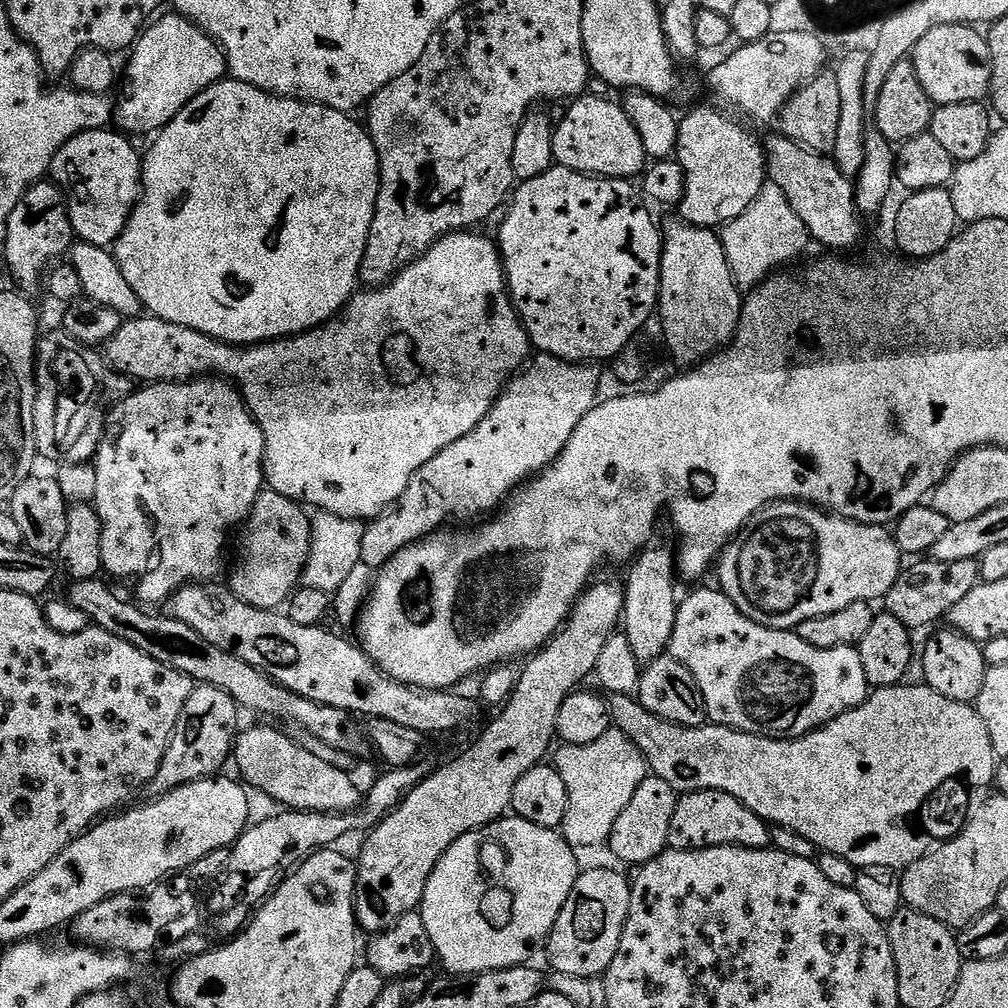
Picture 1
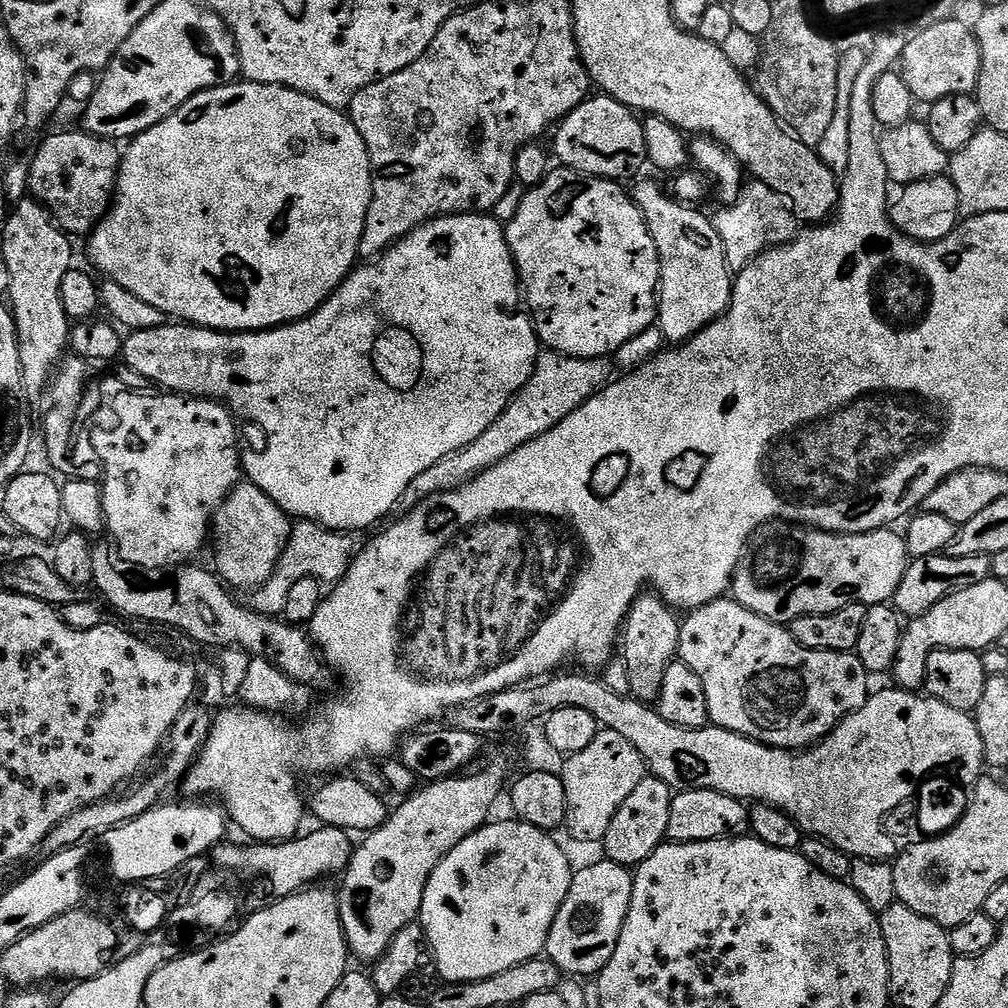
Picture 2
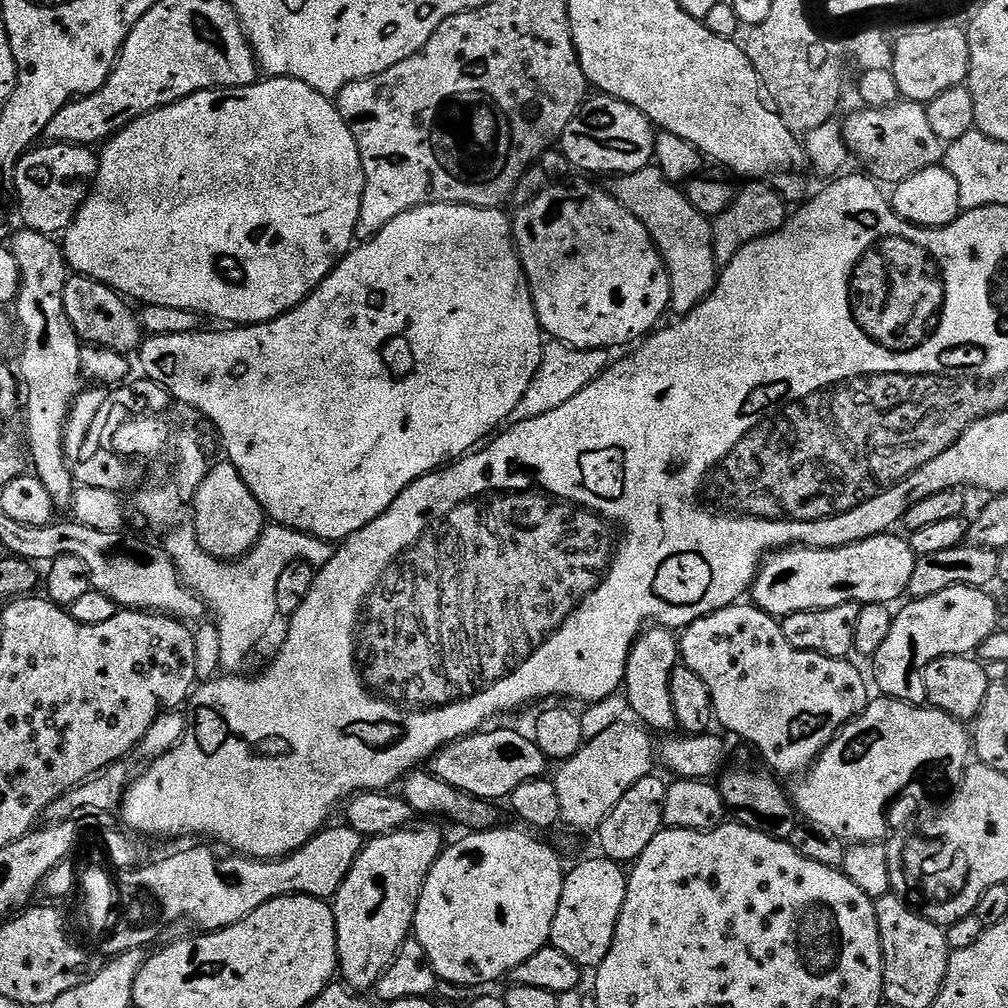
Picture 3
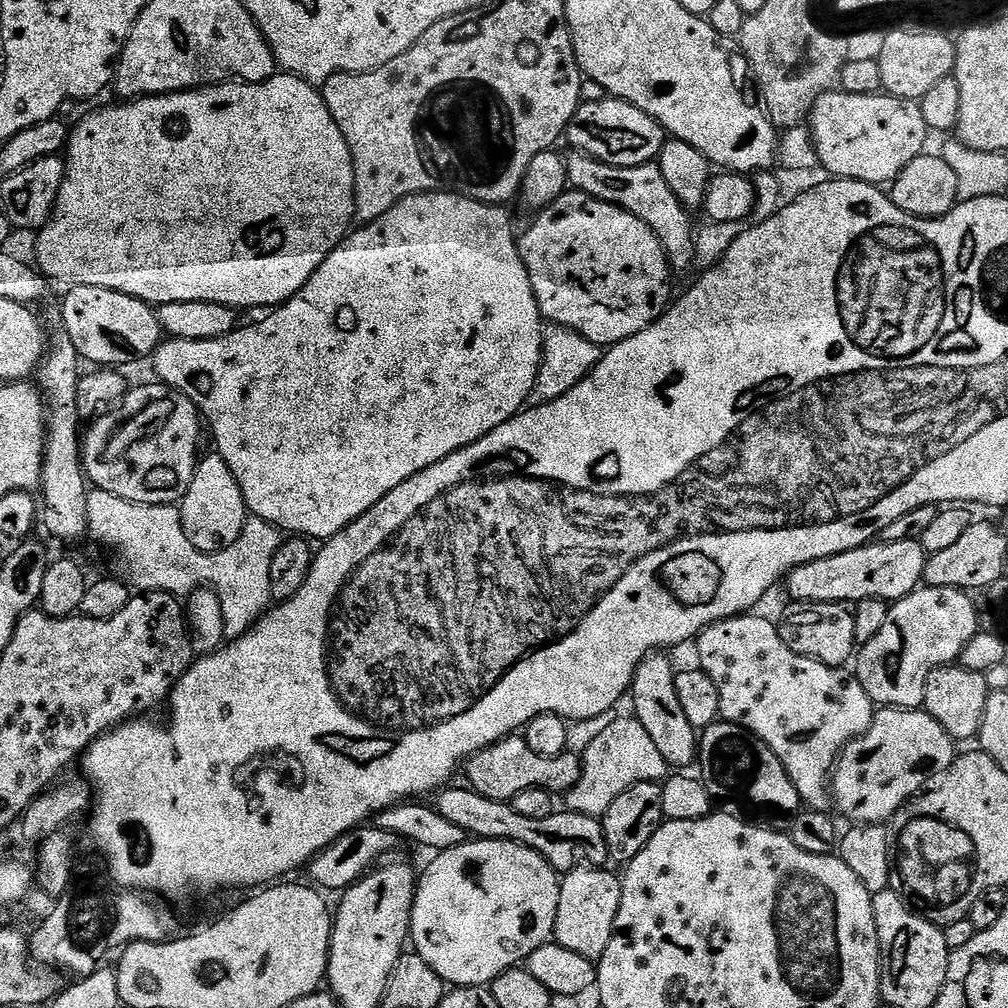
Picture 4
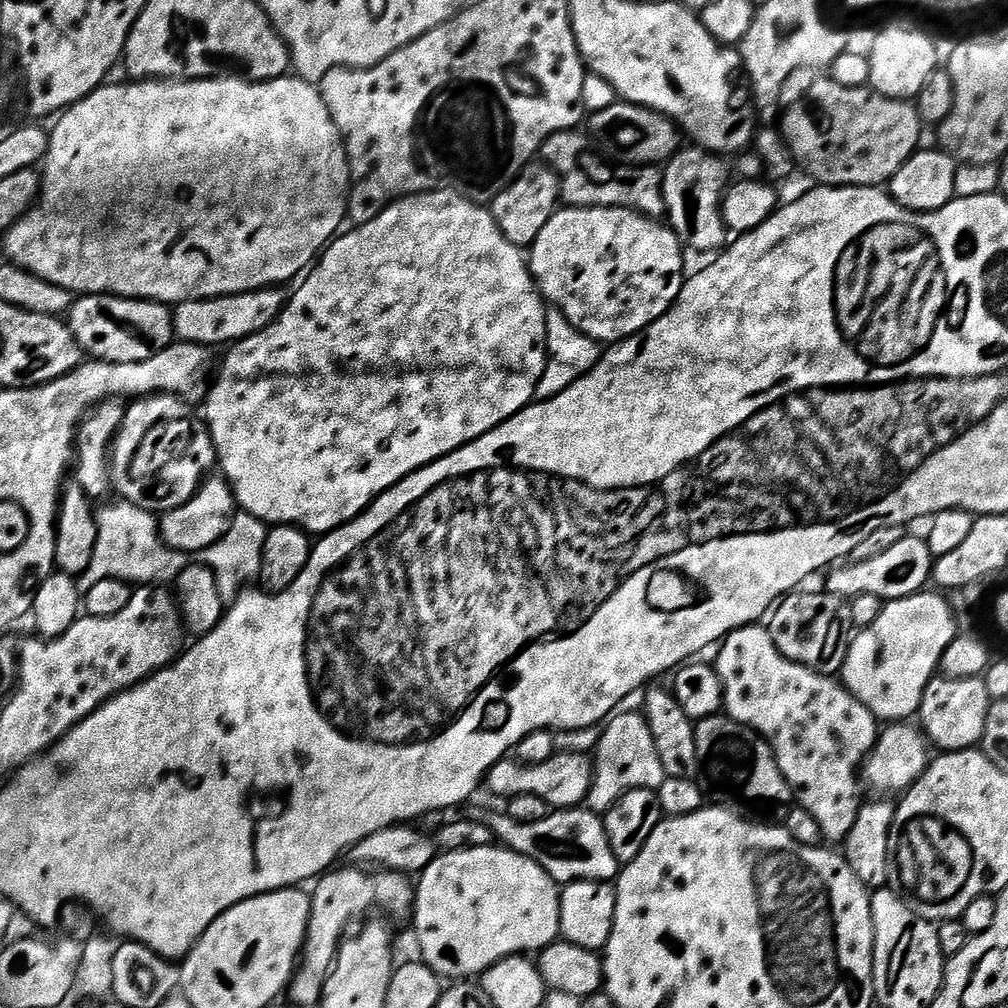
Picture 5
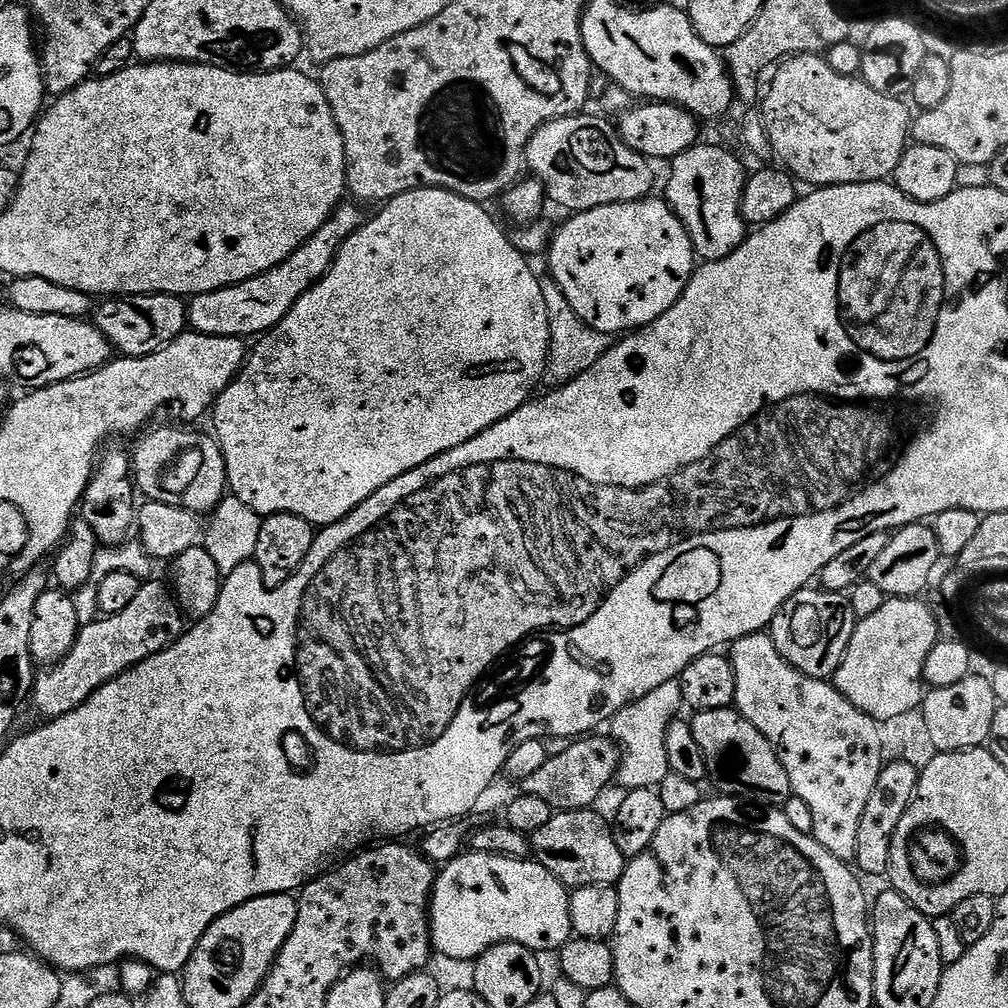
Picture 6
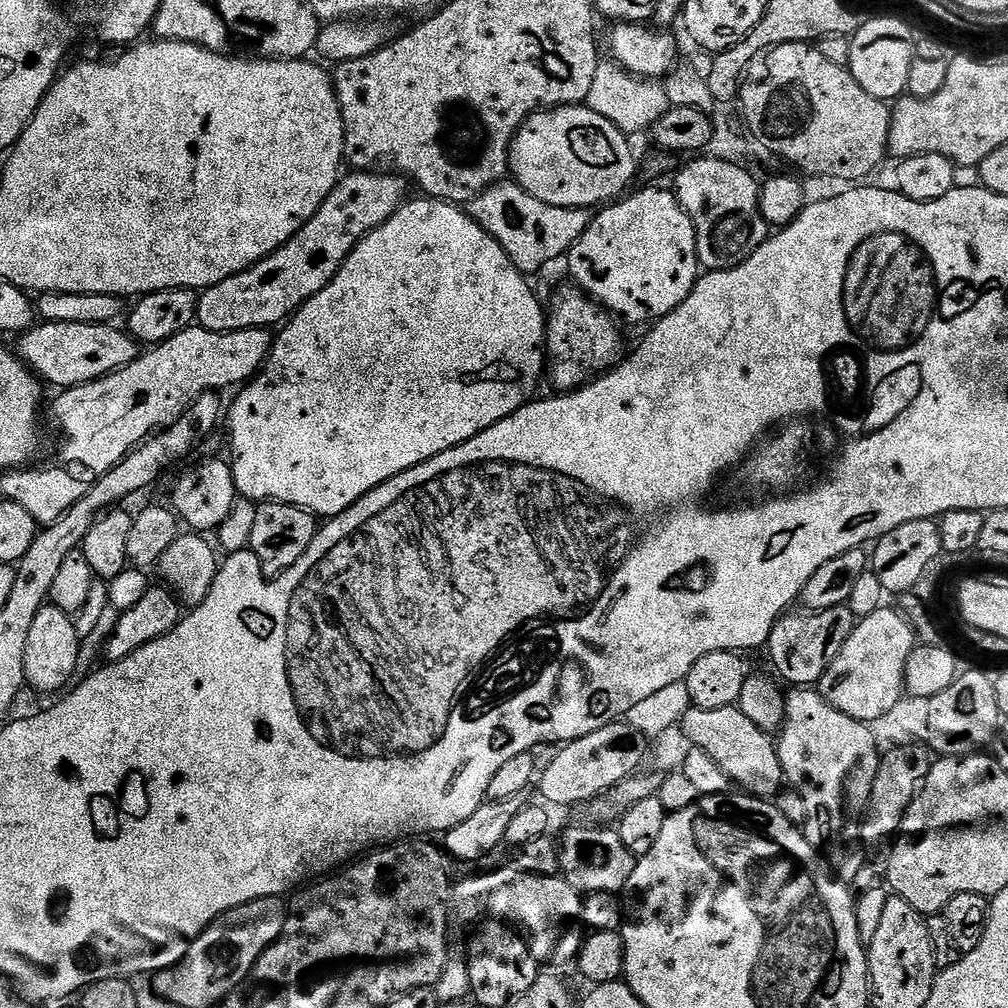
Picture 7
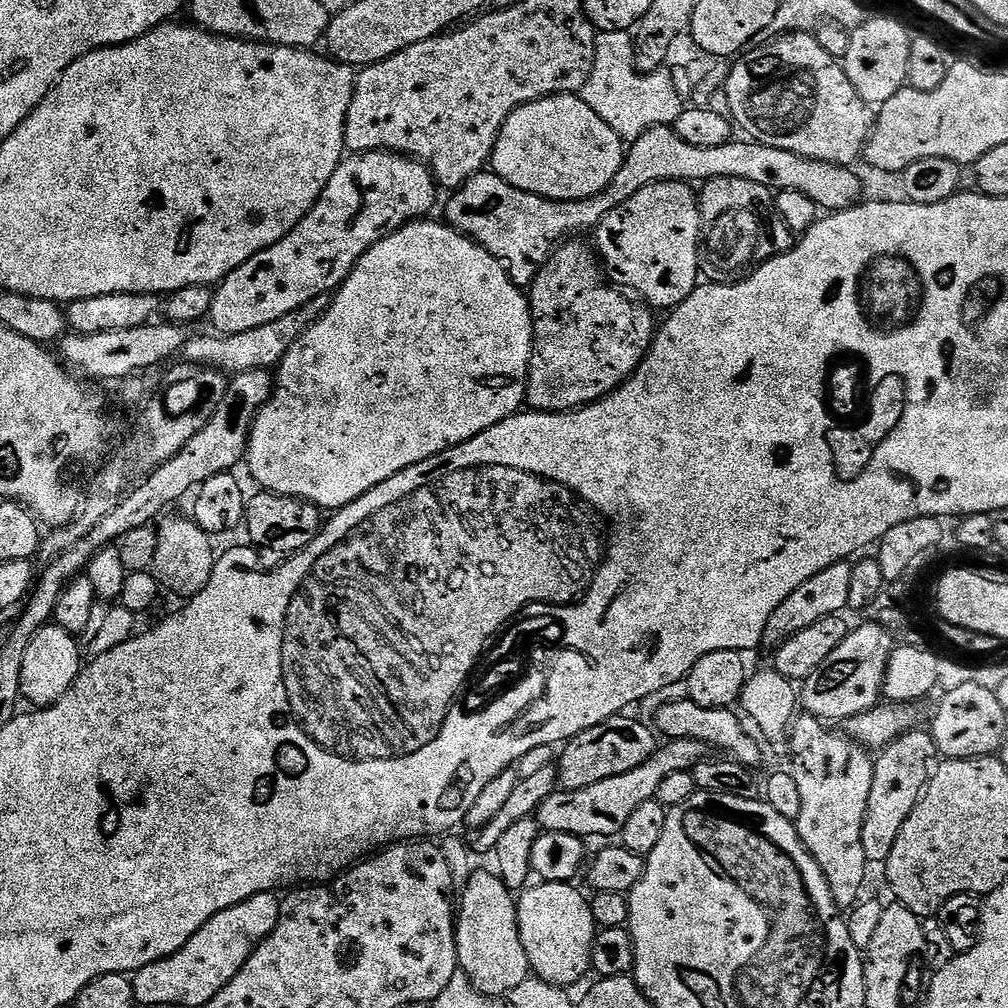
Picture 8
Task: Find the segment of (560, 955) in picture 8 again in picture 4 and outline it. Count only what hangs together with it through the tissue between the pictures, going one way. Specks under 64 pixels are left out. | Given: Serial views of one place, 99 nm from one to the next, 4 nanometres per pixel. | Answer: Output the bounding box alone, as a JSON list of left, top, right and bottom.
[410,838,561,988]

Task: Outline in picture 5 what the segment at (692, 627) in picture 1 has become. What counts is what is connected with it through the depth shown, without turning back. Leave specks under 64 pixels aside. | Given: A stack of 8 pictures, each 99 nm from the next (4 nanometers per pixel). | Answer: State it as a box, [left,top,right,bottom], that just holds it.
[714,623,882,842]

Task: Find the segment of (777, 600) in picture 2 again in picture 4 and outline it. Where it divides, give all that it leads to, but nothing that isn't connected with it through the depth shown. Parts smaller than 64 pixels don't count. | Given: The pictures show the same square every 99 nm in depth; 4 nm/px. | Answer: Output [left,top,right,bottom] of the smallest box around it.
[786,540,926,604]

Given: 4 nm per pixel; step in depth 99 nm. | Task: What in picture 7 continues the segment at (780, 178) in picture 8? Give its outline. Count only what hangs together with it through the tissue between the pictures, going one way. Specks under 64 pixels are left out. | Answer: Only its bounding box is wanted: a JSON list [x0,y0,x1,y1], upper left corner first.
[466,182,593,274]

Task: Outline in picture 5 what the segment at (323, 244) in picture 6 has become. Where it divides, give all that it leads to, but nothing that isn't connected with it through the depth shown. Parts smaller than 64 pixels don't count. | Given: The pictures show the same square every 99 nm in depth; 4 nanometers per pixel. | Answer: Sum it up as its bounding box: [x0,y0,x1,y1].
[172,287,286,345]

